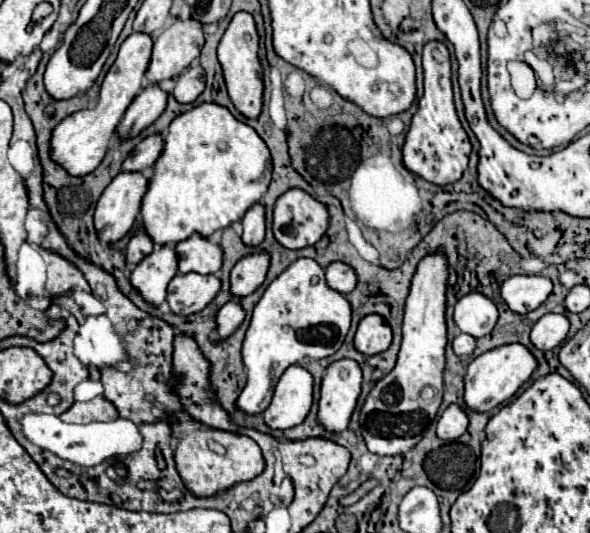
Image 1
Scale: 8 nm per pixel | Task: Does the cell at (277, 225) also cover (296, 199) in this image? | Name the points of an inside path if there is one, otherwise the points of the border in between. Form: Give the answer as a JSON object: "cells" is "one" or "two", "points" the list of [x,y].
{"cells":"one","points":[[281,203]]}

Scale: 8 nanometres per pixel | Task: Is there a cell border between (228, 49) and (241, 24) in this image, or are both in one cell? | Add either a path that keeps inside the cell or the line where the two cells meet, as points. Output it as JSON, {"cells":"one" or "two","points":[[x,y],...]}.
{"cells":"one","points":[[235,37]]}

